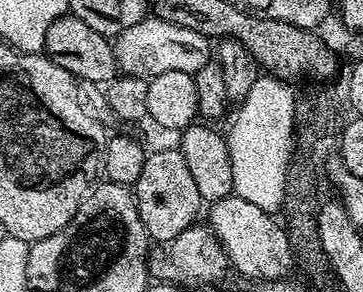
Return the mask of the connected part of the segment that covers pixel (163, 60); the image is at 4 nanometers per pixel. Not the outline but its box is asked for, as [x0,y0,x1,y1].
[113,16,211,79]

